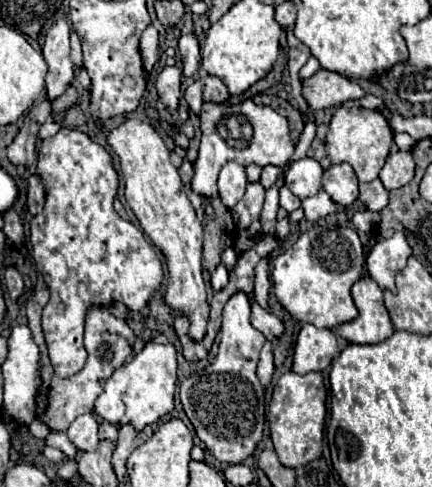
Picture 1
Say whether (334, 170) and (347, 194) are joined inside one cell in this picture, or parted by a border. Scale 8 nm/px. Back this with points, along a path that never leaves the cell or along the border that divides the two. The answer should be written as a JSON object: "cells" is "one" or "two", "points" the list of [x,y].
{"cells":"one","points":[[344,189]]}

